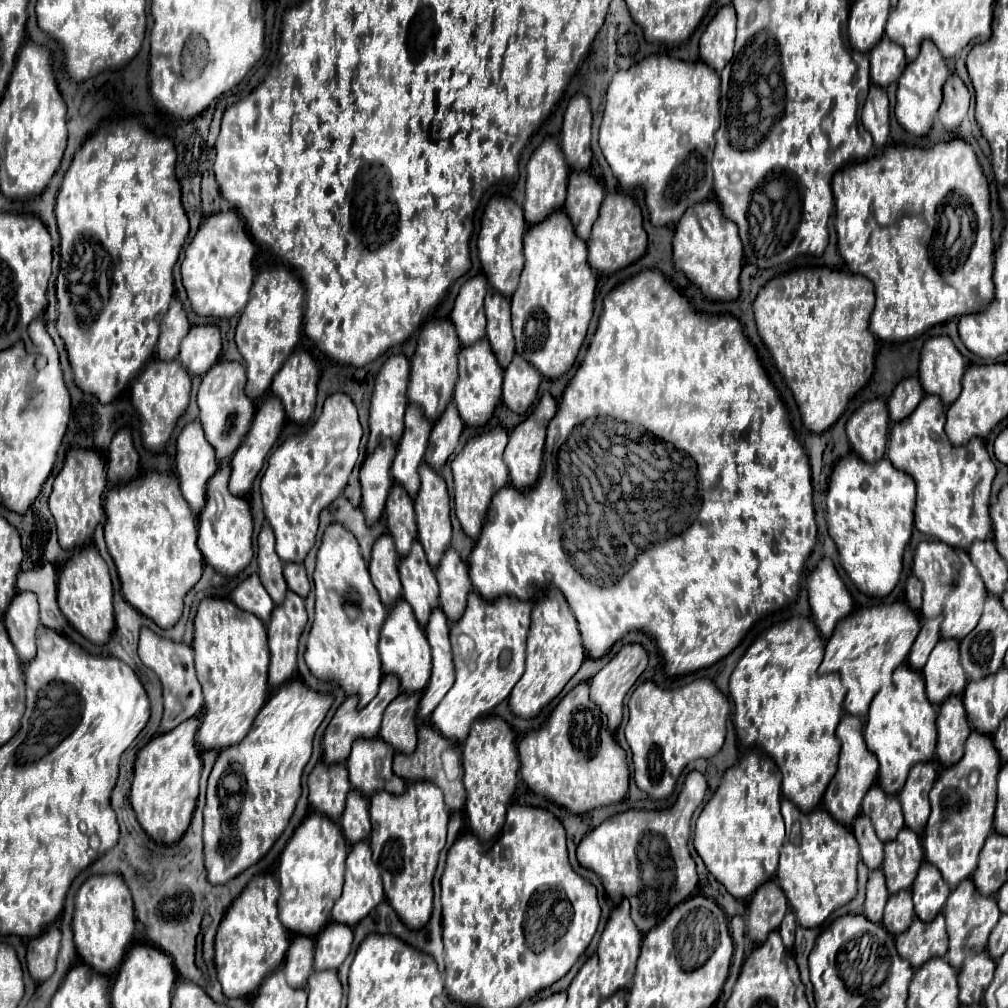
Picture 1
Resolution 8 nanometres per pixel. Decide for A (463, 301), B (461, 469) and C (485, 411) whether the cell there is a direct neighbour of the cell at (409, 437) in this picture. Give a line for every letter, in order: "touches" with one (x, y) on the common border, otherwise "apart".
A: apart
B: apart
C: apart

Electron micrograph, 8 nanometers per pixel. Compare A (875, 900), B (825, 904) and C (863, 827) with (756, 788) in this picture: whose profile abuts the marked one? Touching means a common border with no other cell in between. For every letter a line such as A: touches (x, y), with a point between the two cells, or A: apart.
A: apart
B: touches (784, 838)
C: apart

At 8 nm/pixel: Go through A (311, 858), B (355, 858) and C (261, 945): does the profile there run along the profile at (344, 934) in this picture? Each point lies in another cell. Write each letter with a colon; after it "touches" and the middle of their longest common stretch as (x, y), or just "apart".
A: touches (323, 928)
B: touches (342, 923)
C: apart

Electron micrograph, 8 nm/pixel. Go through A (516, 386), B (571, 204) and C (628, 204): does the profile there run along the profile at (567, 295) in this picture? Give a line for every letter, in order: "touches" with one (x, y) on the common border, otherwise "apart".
A: touches (530, 363)
B: touches (573, 226)
C: touches (588, 262)

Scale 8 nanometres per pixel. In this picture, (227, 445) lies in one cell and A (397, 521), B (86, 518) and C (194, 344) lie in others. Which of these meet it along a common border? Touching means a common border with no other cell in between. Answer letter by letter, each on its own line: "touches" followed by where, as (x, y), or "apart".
A: apart
B: apart
C: touches (212, 366)

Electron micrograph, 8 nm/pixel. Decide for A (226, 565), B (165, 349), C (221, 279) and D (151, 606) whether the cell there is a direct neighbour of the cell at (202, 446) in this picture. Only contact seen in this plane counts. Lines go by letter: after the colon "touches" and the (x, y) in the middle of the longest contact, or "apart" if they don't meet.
A: touches (206, 491)
B: apart
C: apart
D: touches (183, 496)

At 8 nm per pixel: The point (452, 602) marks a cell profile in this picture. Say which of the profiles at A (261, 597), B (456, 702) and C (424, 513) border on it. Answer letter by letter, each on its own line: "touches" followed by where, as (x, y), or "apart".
A: apart
B: touches (464, 609)
C: touches (441, 557)

